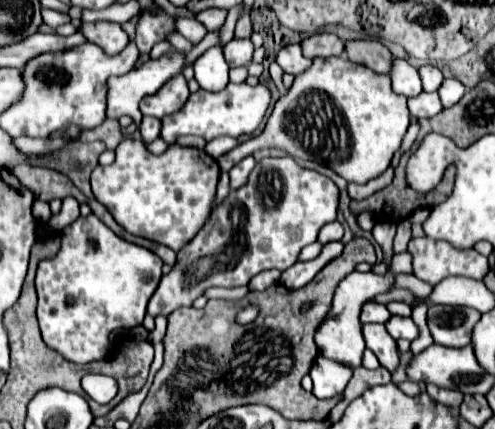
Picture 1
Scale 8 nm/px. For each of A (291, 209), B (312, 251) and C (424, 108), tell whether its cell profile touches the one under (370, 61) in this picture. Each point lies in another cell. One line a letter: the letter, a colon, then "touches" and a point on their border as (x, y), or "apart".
A: apart
B: apart
C: apart

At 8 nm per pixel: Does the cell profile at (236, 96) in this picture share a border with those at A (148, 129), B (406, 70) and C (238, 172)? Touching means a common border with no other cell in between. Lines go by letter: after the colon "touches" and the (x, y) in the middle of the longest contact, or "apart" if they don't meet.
A: touches (160, 128)
B: apart
C: apart

